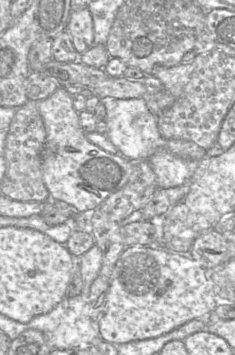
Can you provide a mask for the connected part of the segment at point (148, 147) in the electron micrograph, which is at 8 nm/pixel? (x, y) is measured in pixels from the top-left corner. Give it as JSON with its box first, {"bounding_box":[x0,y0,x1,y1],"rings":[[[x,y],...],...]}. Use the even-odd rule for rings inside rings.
{"bounding_box":[100,98,206,161],"rings":[[[102,98],[100,100],[106,109],[106,136],[119,150],[120,155],[129,161],[147,160],[158,149],[166,149],[186,161],[200,161],[206,156],[206,150],[192,141],[163,138],[157,126],[158,115],[148,109],[144,98]]]}

